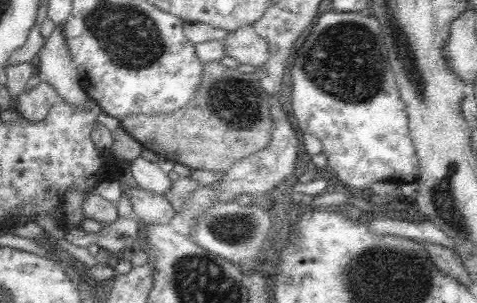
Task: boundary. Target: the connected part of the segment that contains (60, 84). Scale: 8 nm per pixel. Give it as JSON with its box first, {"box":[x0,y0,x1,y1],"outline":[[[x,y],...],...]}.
{"box":[35,25,89,109],"outline":[[[57,25],[44,41],[35,63],[37,74],[56,90],[58,97],[75,109],[88,109],[89,98],[79,84],[77,67],[69,57],[62,25]]]}

